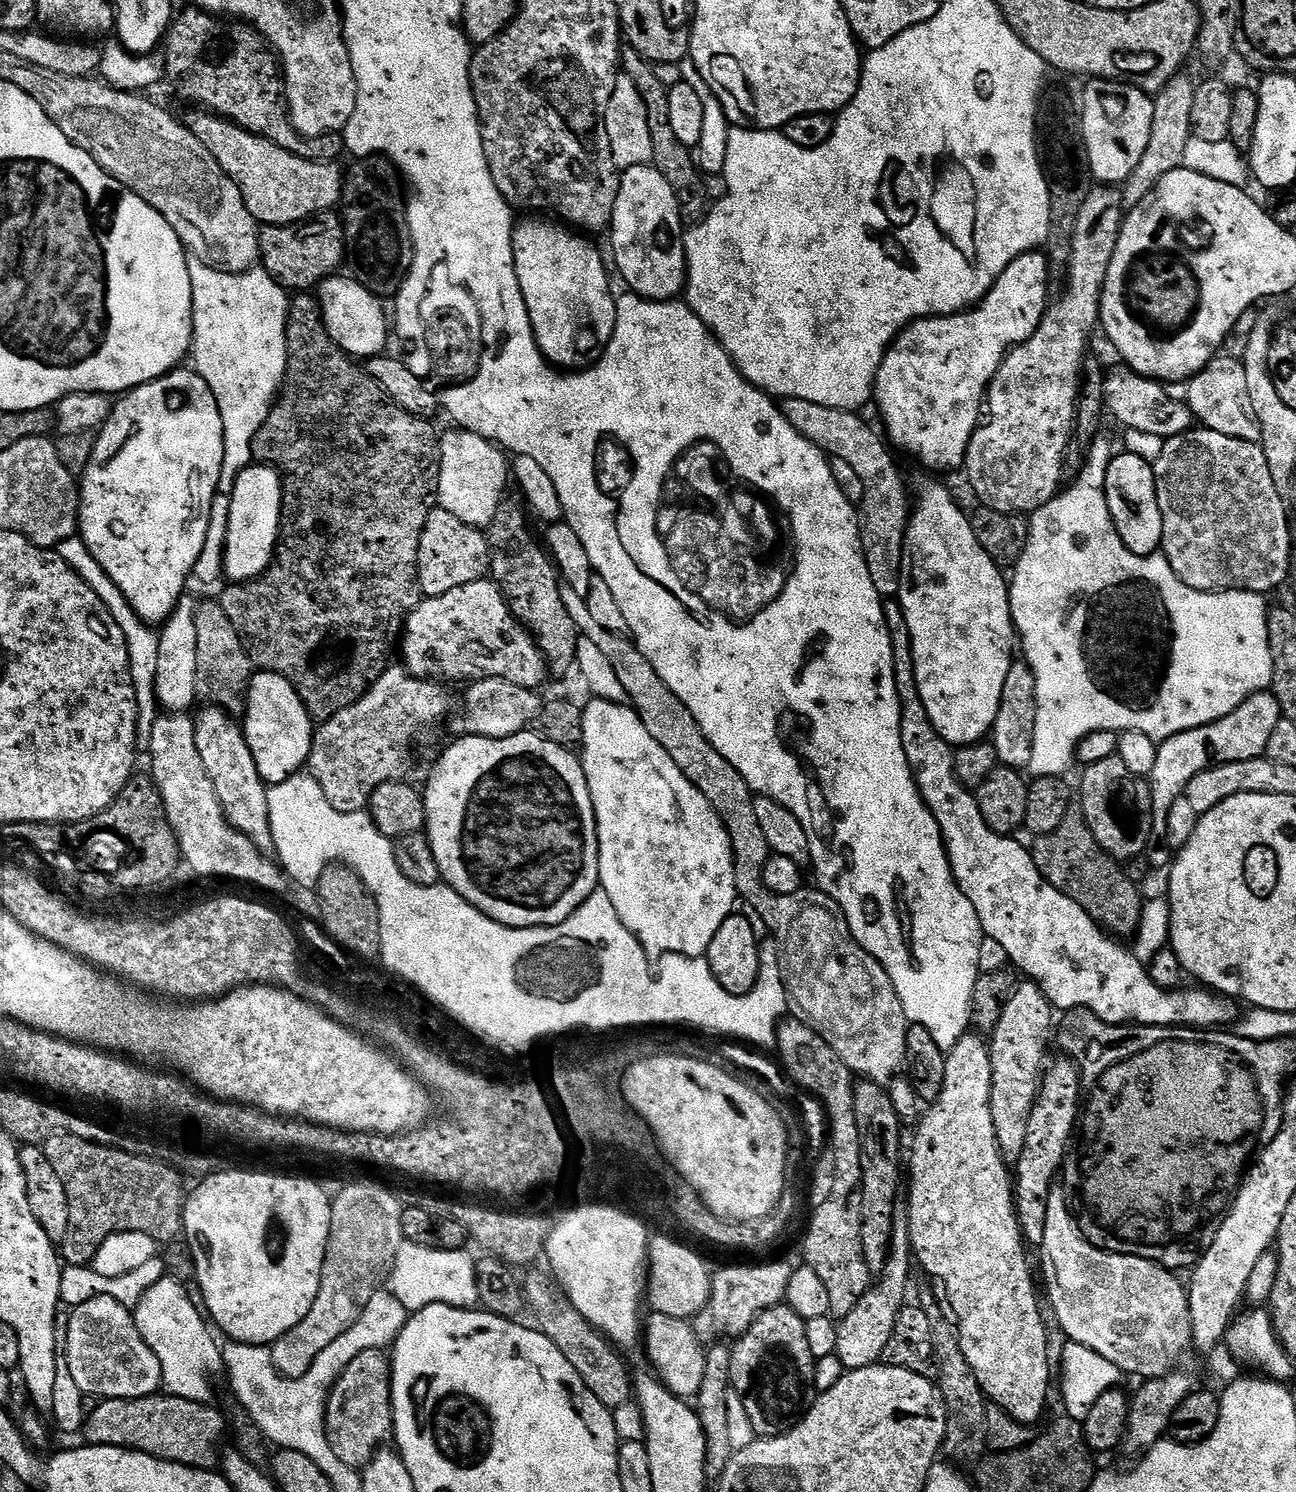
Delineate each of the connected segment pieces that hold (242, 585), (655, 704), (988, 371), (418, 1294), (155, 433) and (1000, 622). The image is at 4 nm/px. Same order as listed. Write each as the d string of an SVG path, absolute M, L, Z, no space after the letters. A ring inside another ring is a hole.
M296 294L291 297L286 322L286 342L289 344L288 375L266 422L262 422L262 430L254 434L252 443L253 461L275 468L282 477L284 509L280 512L280 538L276 541L276 551L268 569L255 580L229 583L229 588L218 596L218 603L222 610L226 610L226 618L230 618L234 630L240 632L243 647L247 648L253 665L262 666L265 672L277 672L282 678L289 680L313 721L323 722L334 718L338 710L346 710L354 702L358 702L358 698L370 691L376 679L388 671L392 643L395 640L397 643L398 637L403 633L406 617L416 609L422 599L416 578L418 546L436 496L436 480L440 476L440 445L438 432L431 428L433 425L429 421L397 406L384 388L378 386L374 377L361 365L359 368L356 365L359 363L328 337L320 313L320 302L315 295Z
M564 586L561 587L560 594L566 606L566 614L574 618L577 633L583 639L594 642L594 646L599 646L602 654L610 658L610 666L614 666L628 695L628 704L635 708L642 718L642 726L650 730L650 738L654 738L654 742L662 746L664 756L672 759L671 767L675 771L686 774L686 778L690 778L690 782L694 782L694 786L698 786L698 790L706 794L714 810L724 819L728 837L732 839L732 857L736 868L736 894L743 903L745 900L760 915L759 923L761 925L764 923L769 928L767 931L777 944L778 966L781 967L781 980L785 984L785 994L788 996L787 1011L795 1019L810 1026L810 1030L817 1032L828 1043L830 1050L834 1050L834 1054L838 1054L838 1058L842 1058L842 1062L846 1062L848 1069L861 1081L872 1081L881 1086L887 1085L905 1067L908 1054L906 1038L910 1021L902 1010L902 1002L886 970L854 939L844 917L844 911L840 909L838 902L834 902L834 898L823 894L816 895L817 897L804 896L805 894L777 896L764 885L762 879L764 863L770 859L770 849L766 838L762 835L762 826L759 825L758 818L754 814L754 793L742 778L742 774L738 774L738 770L734 770L734 766L730 766L730 762L726 762L726 758L722 758L722 754L718 754L718 750L710 746L698 722L694 722L694 714L690 714L690 710L686 710L684 703L672 693L670 686L666 686L666 682L658 678L658 670L650 666L648 659L636 649L631 639L604 629L590 614L584 597L574 594L574 590Z
M1040 250L1028 252L1006 266L979 304L952 316L927 316L925 320L916 320L892 341L891 348L882 358L882 366L878 366L874 404L880 407L887 439L897 449L900 447L902 451L917 456L926 467L937 468L940 472L947 468L963 469L968 443L982 420L982 405L989 382L1000 369L1004 357L1017 344L1027 342L1044 317L1050 303L1048 272L1047 255Z
M403 1243L398 1246L398 1254L394 1258L392 1273L389 1274L386 1281L387 1291L402 1302L402 1306L408 1308L409 1313L422 1310L426 1306L435 1304L449 1304L455 1308L475 1309L480 1304L479 1294L480 1286L476 1281L476 1266L473 1257L467 1256L467 1251L447 1252L437 1248L427 1248L421 1244Z
M184 366L167 372L162 378L143 384L132 391L123 393L113 403L112 413L108 415L107 422L99 429L94 454L86 466L84 475L79 477L78 487L80 490L80 522L78 536L83 540L94 561L102 566L102 570L113 579L114 585L128 599L130 606L137 615L149 626L163 625L164 621L171 616L177 604L185 595L184 587L188 584L188 576L195 573L198 554L202 554L202 546L206 546L206 534L210 526L213 504L218 499L216 487L221 487L222 481L222 458L224 457L224 431L222 430L222 414L218 410L218 402L214 398L214 390L206 386L206 382L195 370L184 369Z
M936 480L918 481L916 492L914 488L914 507L911 509L908 517L906 534L904 535L904 549L902 550L902 562L900 563L898 603L901 610L904 611L906 626L910 630L914 674L916 675L918 694L922 698L922 706L926 706L926 714L930 718L934 730L938 730L938 734L943 740L953 746L981 743L991 733L994 726L994 718L998 716L998 702L1002 700L1002 685L1006 680L1006 674L1009 673L1009 668L1014 659L1012 644L1014 648L1018 640L1018 633L1015 624L1012 623L1012 611L1010 610L1010 602L1008 601L1010 584L1006 576L1003 576L1000 572L1003 572L1001 565L996 564L994 558L990 558L990 554L986 554L986 550L982 550L978 538L974 538L974 530L972 529L972 521L969 513L967 511L964 513L956 505L956 500L952 497L951 490L946 485L939 484Z

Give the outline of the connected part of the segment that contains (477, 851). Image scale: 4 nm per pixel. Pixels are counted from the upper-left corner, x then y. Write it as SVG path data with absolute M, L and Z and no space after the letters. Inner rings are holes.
M525 730L510 738L495 740L485 736L461 735L440 756L440 761L432 768L428 776L428 789L423 789L424 809L426 810L426 831L428 841L434 850L434 862L438 862L441 881L455 890L470 906L486 914L494 922L511 928L549 928L566 922L590 894L597 891L600 883L598 866L598 838L596 837L596 819L590 790L581 757L576 752L568 752L562 746L542 738L535 730Z

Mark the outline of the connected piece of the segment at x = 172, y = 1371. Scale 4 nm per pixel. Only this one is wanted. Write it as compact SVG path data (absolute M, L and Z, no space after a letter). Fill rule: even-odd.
M176 1278L159 1280L134 1309L138 1334L154 1350L160 1361L160 1379L167 1395L207 1404L212 1396L212 1375L220 1368L220 1348L212 1337L213 1329L194 1310L192 1296ZM212 1331L212 1332L211 1332Z

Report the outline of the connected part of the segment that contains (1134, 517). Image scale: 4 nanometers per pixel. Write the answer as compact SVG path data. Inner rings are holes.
M1121 451L1108 462L1104 479L1104 494L1110 518L1122 538L1122 542L1134 554L1151 556L1161 551L1162 512L1158 510L1156 497L1156 469L1146 458Z

